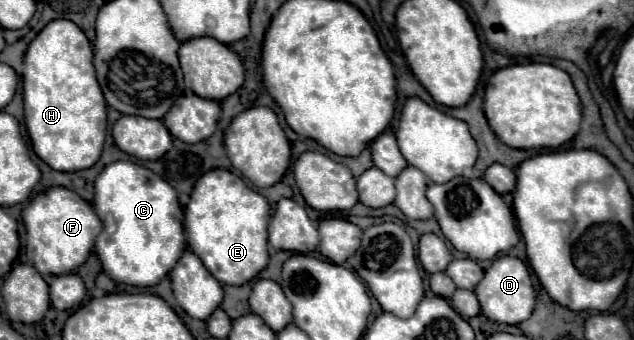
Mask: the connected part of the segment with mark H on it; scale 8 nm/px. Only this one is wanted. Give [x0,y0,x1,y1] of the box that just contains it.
[24,20,106,172]

